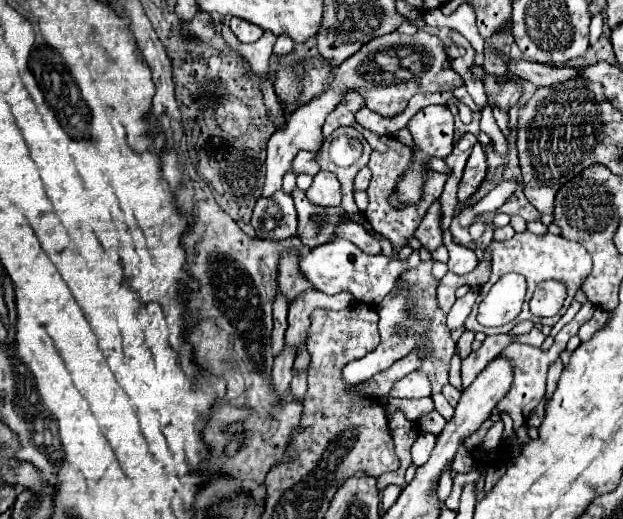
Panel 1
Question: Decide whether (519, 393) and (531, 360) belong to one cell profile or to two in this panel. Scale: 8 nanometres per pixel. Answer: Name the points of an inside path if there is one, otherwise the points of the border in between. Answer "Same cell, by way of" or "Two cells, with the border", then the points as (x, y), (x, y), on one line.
Same cell, by way of (520, 381), (528, 378)

